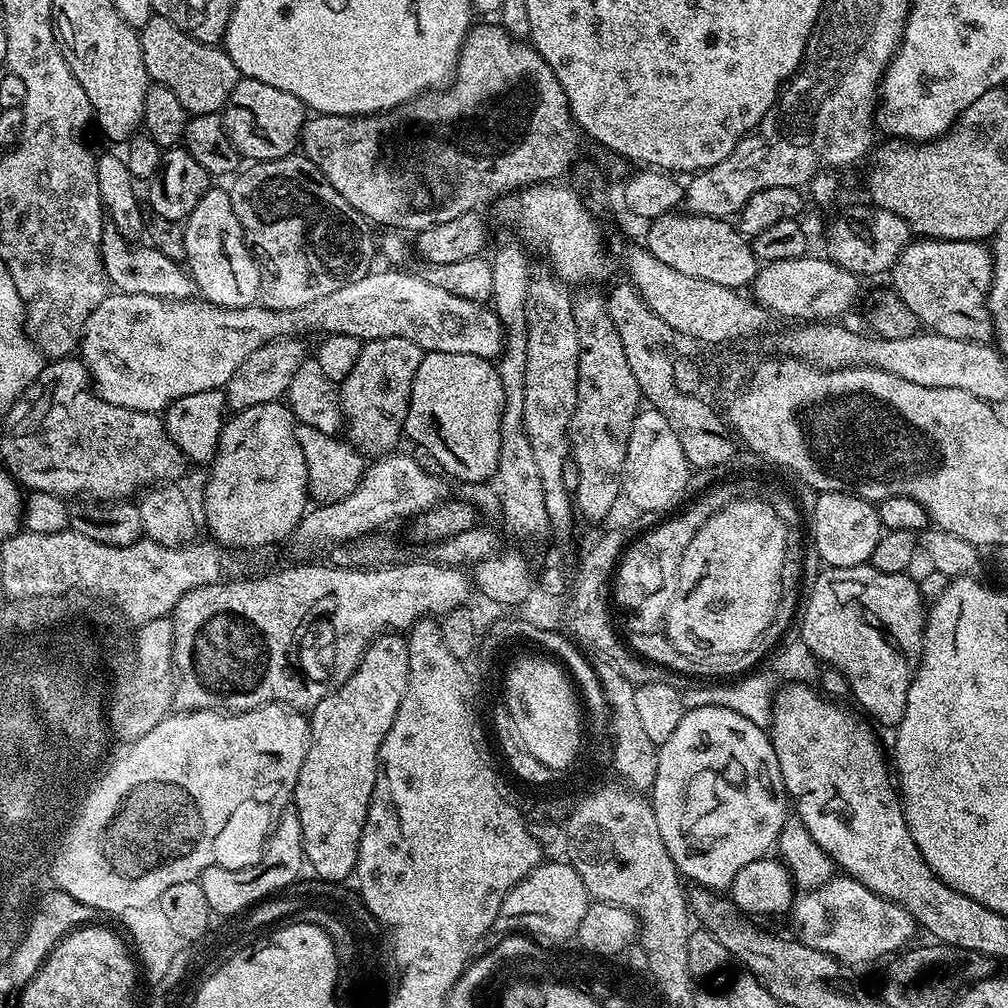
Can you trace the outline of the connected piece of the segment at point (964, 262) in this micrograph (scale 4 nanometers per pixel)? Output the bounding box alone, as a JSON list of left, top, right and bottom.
[890,238,993,342]

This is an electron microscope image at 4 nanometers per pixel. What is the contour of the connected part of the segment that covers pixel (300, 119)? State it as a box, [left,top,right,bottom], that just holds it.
[222,78,306,162]

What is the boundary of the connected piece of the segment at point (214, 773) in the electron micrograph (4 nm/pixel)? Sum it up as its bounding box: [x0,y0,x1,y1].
[56,704,310,914]

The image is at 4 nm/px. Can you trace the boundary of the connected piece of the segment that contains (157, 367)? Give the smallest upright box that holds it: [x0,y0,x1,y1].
[78,268,504,413]

